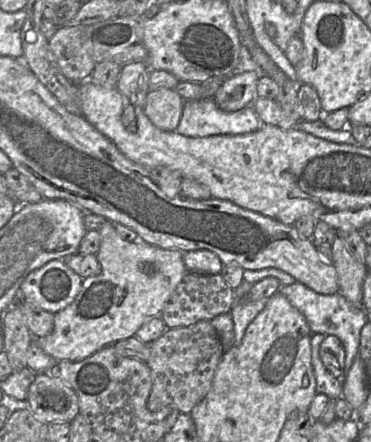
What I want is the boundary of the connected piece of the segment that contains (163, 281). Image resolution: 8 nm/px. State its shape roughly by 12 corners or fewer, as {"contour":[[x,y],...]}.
{"contour":[[105,220],[100,273],[36,338],[80,361],[135,336],[188,272],[183,252]]}

